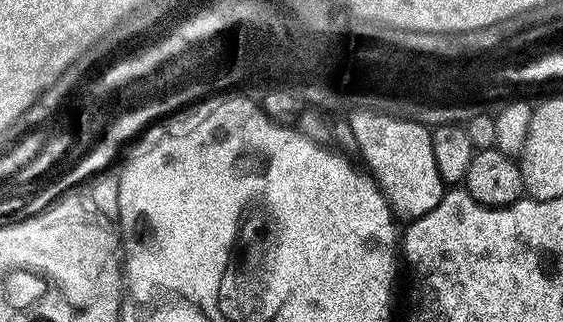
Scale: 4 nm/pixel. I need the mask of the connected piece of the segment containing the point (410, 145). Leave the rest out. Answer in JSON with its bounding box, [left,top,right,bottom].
[353,116,444,222]

